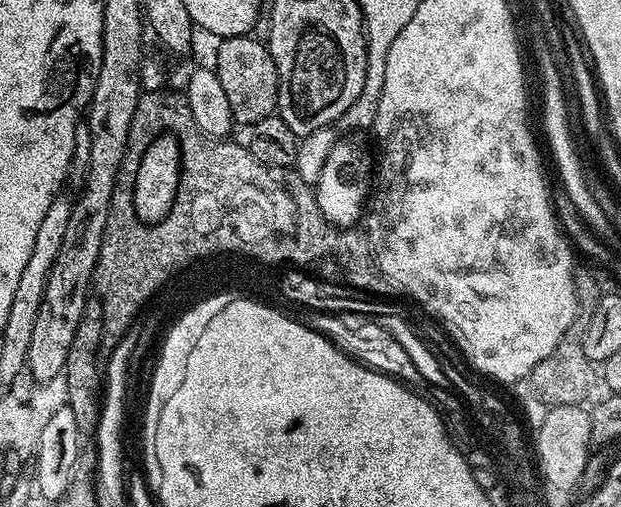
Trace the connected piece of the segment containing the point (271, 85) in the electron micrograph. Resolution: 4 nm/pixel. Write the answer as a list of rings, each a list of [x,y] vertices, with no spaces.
[[[231,36],[222,38],[216,45],[217,53],[213,67],[230,101],[234,122],[252,127],[276,112],[278,99],[278,69],[271,59],[268,46],[254,36]]]

